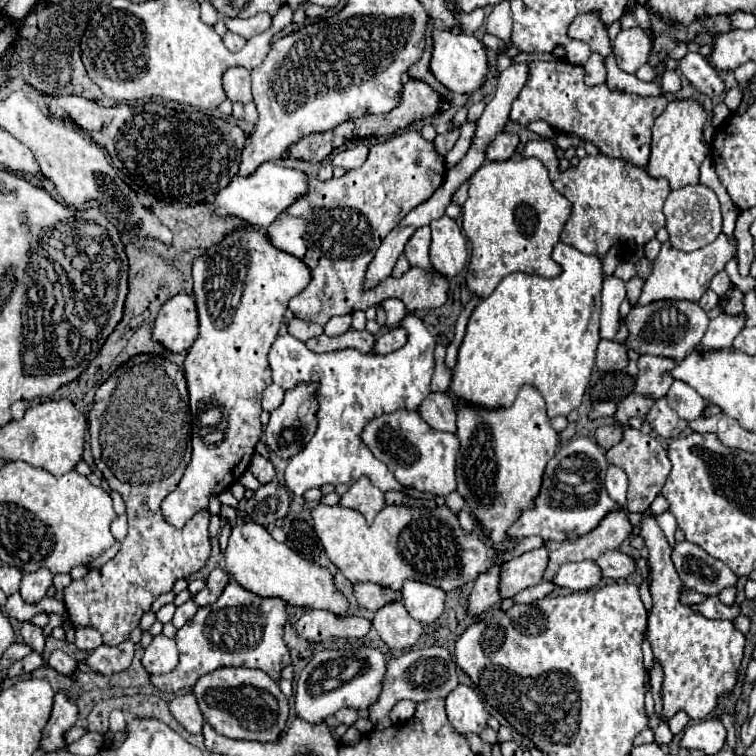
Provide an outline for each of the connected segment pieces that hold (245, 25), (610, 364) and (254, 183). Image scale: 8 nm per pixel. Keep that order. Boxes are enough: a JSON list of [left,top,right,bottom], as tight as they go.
[[225,13,273,39],[597,339,627,371],[213,161,307,229]]

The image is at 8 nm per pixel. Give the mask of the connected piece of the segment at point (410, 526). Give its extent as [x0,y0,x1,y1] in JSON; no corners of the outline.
[311,503,544,591]

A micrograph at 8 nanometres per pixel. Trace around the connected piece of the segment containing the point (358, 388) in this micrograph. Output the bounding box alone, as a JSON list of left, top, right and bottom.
[269,315,435,499]

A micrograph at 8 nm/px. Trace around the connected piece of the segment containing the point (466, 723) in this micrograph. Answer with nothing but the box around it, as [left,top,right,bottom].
[445,685,489,733]

